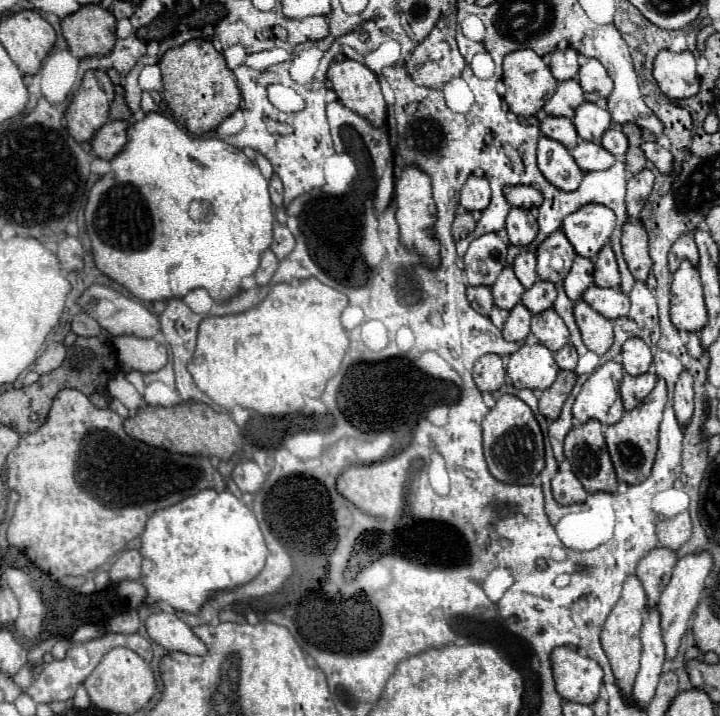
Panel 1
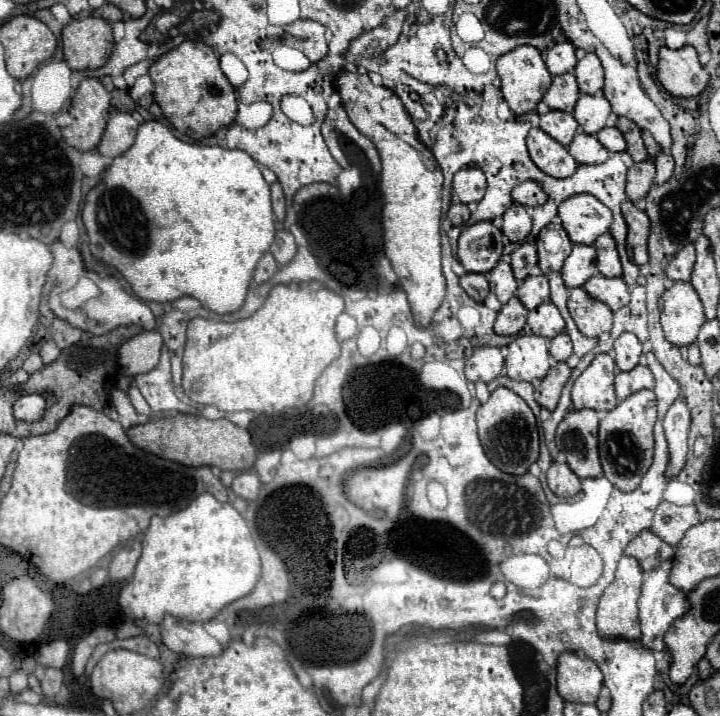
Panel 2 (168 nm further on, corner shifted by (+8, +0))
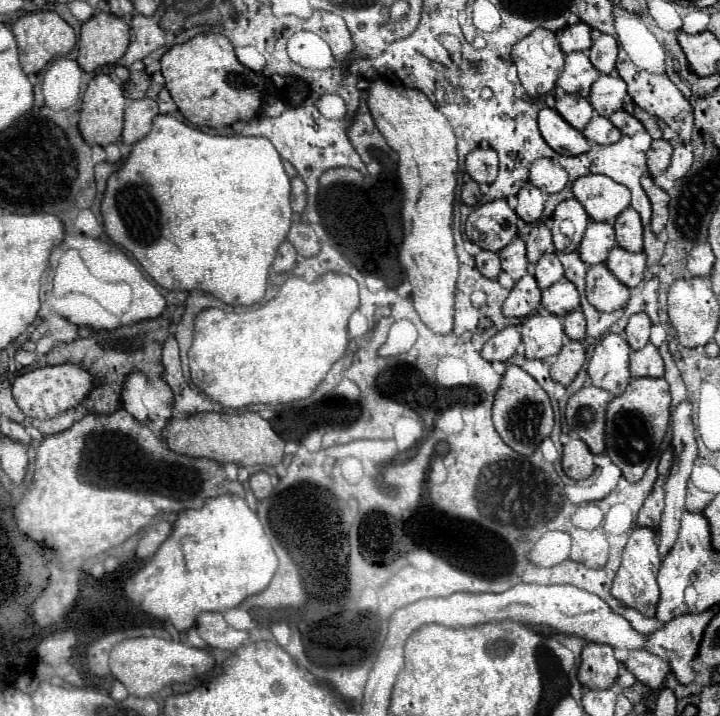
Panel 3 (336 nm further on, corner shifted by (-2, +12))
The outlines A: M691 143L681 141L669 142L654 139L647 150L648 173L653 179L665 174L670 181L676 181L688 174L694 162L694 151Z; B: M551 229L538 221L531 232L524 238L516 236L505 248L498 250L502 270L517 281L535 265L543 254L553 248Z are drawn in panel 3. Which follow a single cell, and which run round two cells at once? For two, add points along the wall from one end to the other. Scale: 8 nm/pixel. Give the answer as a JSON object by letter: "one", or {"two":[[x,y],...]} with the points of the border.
{"A":{"two":[[674,144],[670,161],[664,173]]},"B":{"two":[[524,239],[526,260],[531,266]]}}

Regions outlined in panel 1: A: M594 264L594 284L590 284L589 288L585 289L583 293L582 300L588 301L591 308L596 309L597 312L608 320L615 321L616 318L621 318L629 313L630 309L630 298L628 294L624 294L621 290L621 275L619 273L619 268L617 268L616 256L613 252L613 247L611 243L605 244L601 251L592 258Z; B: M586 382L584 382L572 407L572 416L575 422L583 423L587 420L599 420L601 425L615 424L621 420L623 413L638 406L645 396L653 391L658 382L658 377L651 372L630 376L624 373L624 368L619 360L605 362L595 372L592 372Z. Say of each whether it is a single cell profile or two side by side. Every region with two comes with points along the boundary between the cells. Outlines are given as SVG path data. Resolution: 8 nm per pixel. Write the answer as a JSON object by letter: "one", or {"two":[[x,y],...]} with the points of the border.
{"A":{"two":[[594,282],[596,285],[604,287],[619,287]]},"B":{"two":[[624,373],[620,380],[619,392],[622,404],[626,410]]}}

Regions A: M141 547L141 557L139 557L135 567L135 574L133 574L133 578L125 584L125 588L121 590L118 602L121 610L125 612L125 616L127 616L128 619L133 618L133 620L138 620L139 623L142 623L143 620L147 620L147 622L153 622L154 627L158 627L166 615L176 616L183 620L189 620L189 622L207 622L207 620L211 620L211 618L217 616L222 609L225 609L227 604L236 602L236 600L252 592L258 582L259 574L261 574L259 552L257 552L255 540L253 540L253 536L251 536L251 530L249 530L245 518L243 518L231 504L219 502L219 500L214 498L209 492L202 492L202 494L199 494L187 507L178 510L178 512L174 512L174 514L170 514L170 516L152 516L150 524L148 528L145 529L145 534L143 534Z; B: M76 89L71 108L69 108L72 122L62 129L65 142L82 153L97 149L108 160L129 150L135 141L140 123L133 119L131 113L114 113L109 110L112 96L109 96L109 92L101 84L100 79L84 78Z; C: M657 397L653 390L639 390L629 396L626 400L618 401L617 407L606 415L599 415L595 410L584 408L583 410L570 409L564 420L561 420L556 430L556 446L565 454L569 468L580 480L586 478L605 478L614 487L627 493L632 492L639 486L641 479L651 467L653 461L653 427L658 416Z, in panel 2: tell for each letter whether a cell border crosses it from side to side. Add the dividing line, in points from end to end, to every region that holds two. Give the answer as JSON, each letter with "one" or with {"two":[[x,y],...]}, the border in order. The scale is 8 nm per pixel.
{"A":"one","B":{"two":[[111,112],[103,130],[96,148]]},"C":{"two":[[601,416],[597,427],[597,449],[603,474]]}}

